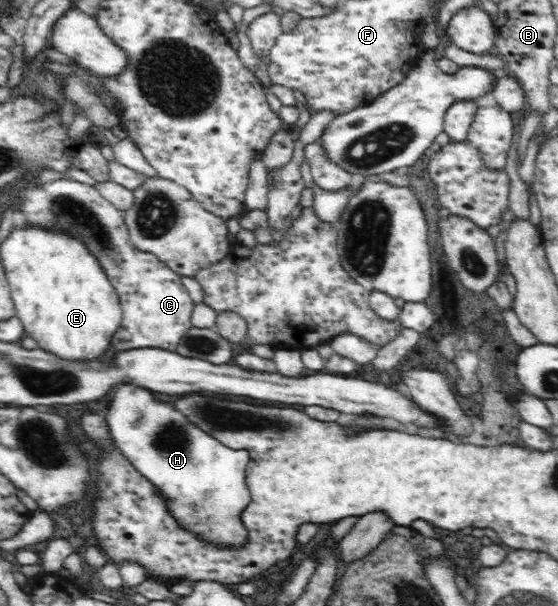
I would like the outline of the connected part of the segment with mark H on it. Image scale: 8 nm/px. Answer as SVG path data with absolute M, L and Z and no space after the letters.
M121 385L113 393L113 401L107 411L107 421L111 425L111 433L121 447L123 454L129 461L145 475L149 477L159 489L167 502L171 503L175 517L179 517L185 523L191 523L197 531L205 533L209 541L221 541L221 543L243 543L246 529L243 529L237 515L241 509L249 503L249 493L245 489L245 467L249 463L247 451L231 451L223 447L219 441L207 437L199 429L195 429L181 413L175 413L169 405L159 403L145 387L139 385Z

